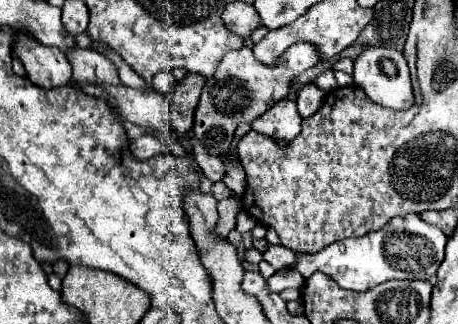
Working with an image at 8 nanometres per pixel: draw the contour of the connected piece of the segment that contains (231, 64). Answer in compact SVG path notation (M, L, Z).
M293 44L293 48L287 48L285 54L279 60L277 68L263 66L253 58L251 48L241 48L227 52L215 72L213 78L205 82L199 106L195 110L195 130L193 134L201 140L201 144L207 148L211 156L221 156L229 150L229 144L233 142L233 132L237 124L251 122L263 112L267 112L273 102L281 100L289 92L289 82L303 70L315 66L321 62L321 56L317 52L315 44Z

